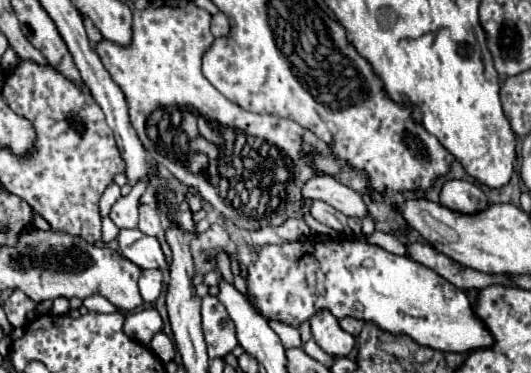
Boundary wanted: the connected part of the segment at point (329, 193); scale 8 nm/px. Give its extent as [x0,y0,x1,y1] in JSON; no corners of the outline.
[302,176,368,218]

